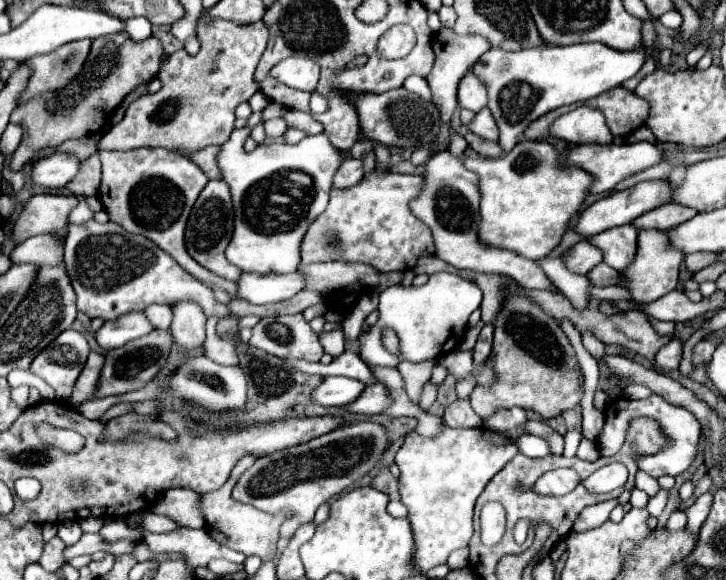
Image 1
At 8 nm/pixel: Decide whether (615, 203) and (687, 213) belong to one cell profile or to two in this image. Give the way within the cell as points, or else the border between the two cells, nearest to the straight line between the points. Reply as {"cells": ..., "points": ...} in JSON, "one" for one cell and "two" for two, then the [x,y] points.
{"cells":"two","points":[[632,223],[636,218],[639,218],[642,214],[646,214],[647,211],[658,209],[660,206],[663,206],[664,204],[673,201]]}

